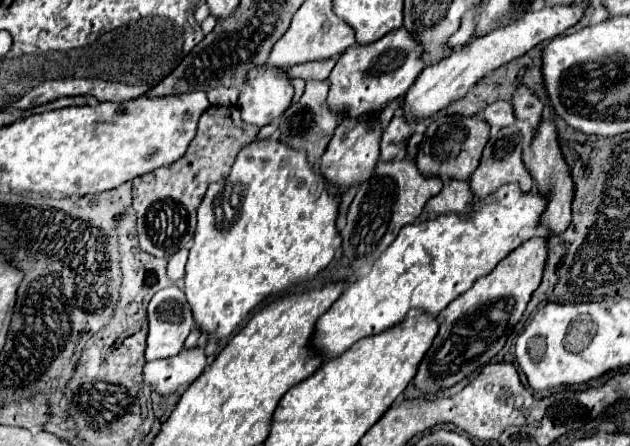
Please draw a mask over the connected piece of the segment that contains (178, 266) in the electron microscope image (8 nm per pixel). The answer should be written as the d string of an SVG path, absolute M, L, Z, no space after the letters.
M179 250L175 256L171 256L171 260L167 264L167 276L173 282L183 280L183 276L185 276L185 262L187 262L187 250Z

